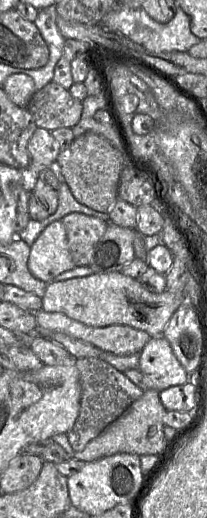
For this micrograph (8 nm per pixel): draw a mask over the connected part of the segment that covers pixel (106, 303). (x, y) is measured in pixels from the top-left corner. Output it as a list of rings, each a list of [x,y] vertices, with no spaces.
[[[121,272],[95,273],[86,277],[50,282],[42,299],[42,310],[59,312],[67,317],[93,327],[127,325],[150,334],[161,336],[174,312],[184,303],[181,292],[152,293],[142,287],[137,279]]]

